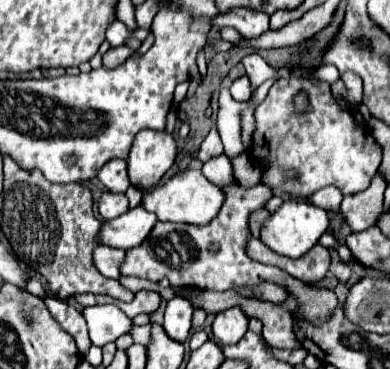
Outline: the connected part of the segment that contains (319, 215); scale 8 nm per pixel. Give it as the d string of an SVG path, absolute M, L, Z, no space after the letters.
M285 200L283 206L271 214L271 218L263 224L261 240L277 254L285 254L289 258L299 258L299 254L305 254L311 246L317 244L319 236L329 230L329 218L323 208L317 208L309 200Z

